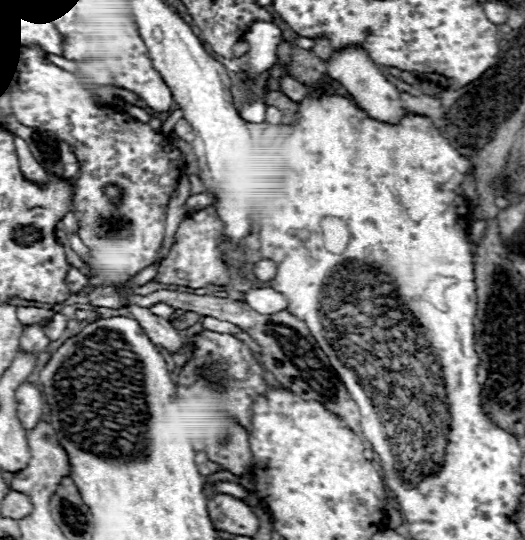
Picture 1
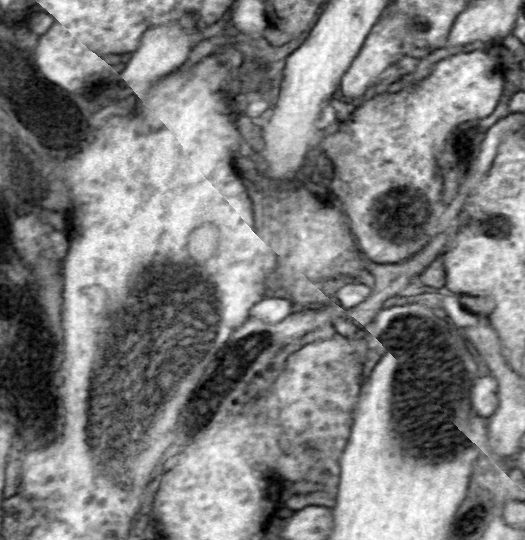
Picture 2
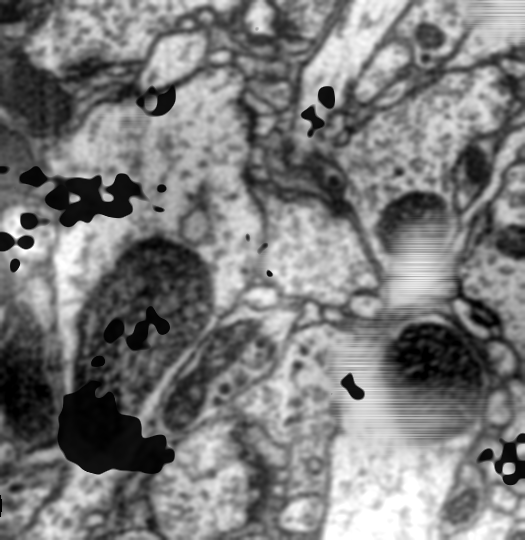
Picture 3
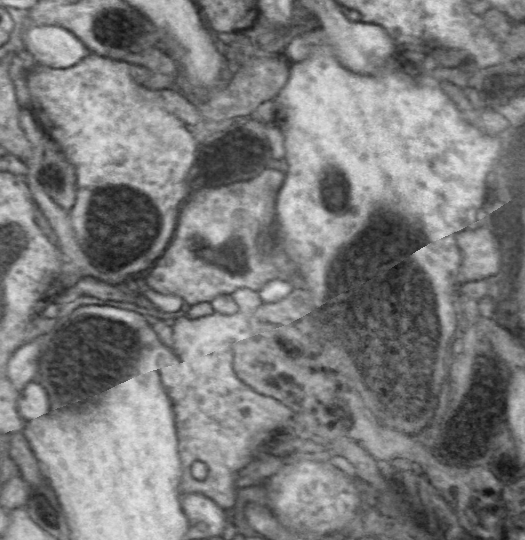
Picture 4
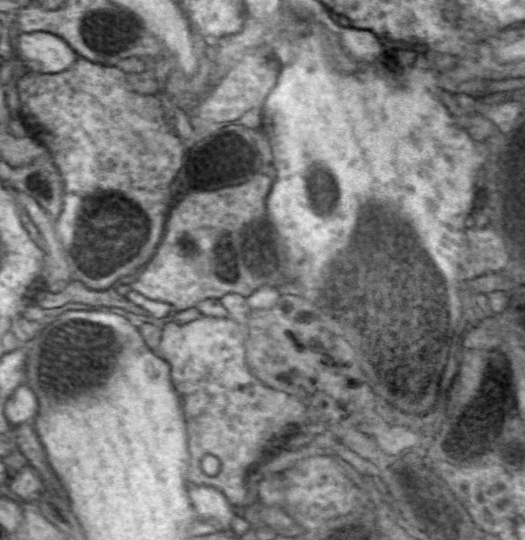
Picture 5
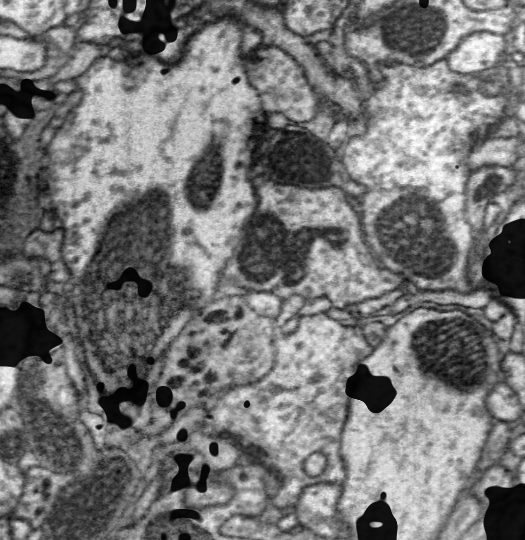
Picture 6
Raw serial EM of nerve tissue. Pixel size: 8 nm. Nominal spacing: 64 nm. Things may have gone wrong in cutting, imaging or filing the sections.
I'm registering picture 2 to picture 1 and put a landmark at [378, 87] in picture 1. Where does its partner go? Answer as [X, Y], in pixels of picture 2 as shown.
[134, 76]

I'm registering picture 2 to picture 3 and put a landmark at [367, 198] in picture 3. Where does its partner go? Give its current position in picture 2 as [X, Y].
[355, 187]

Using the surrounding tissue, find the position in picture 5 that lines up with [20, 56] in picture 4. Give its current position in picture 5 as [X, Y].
[9, 61]

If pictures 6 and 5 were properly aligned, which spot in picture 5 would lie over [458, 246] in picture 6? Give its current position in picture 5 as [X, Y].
[66, 246]

